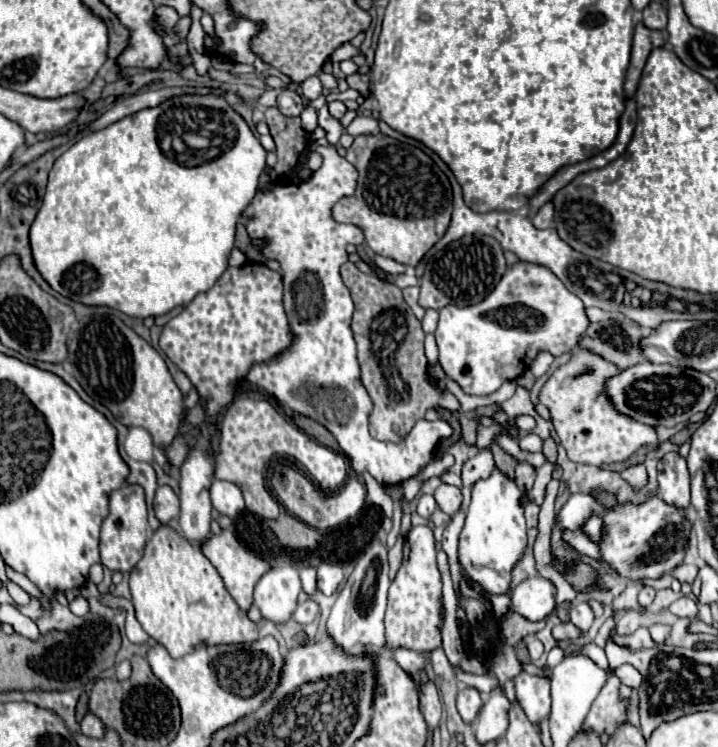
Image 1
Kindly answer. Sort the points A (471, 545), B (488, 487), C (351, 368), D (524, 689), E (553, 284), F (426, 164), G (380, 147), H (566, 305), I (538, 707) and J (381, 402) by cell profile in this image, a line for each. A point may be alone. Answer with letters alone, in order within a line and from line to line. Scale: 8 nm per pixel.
A B
C
D I
E H
F G
J

